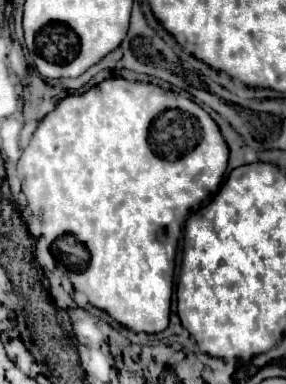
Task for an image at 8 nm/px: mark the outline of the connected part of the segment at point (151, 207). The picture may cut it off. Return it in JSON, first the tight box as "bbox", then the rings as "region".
{"bbox":[18,78,228,334],"region":[[[124,78],[104,80],[84,94],[68,96],[58,102],[58,106],[38,124],[28,148],[18,160],[18,178],[22,182],[22,192],[28,200],[28,208],[34,216],[42,220],[42,236],[46,238],[50,252],[58,264],[66,268],[66,274],[76,292],[86,294],[88,302],[104,312],[108,312],[116,322],[134,330],[156,334],[166,330],[170,320],[170,302],[174,290],[174,258],[182,226],[190,214],[194,214],[204,202],[208,202],[220,188],[224,172],[228,166],[228,146],[220,134],[216,122],[192,100],[180,96],[172,90],[162,90],[160,86],[144,82],[128,82]]]}

